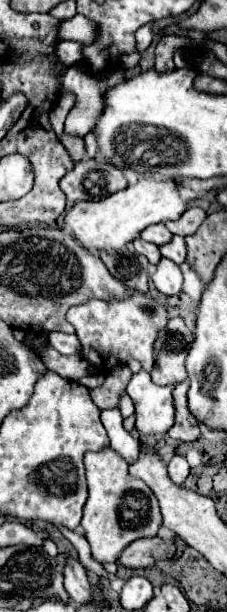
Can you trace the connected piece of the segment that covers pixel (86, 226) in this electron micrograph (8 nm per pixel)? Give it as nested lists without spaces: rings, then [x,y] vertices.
[[[141,177],[135,185],[129,185],[115,195],[109,195],[101,201],[81,201],[65,217],[65,225],[73,231],[75,239],[85,247],[97,253],[99,249],[119,251],[125,243],[139,237],[139,233],[155,223],[165,223],[179,219],[187,209],[187,201],[179,197],[179,183],[175,179],[153,179]]]

